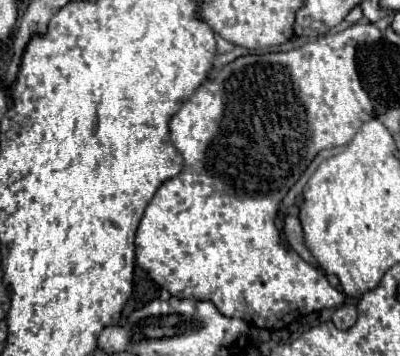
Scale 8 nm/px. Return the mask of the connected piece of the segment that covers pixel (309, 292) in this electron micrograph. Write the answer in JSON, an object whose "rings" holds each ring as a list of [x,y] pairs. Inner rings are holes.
{"rings":[[[354,23],[342,33],[324,35],[288,53],[238,57],[224,65],[214,79],[206,79],[194,91],[170,119],[170,139],[182,153],[184,167],[176,177],[160,185],[136,231],[136,263],[152,281],[168,289],[172,297],[212,301],[224,317],[238,317],[253,327],[268,330],[286,327],[288,311],[292,321],[344,303],[344,293],[336,291],[316,267],[280,243],[274,217],[280,201],[318,151],[350,143],[360,125],[374,117],[372,101],[360,85],[355,51],[358,43],[378,41],[380,37],[382,33],[374,23]],[[208,151],[218,153],[216,157],[224,161],[208,169]]]}

